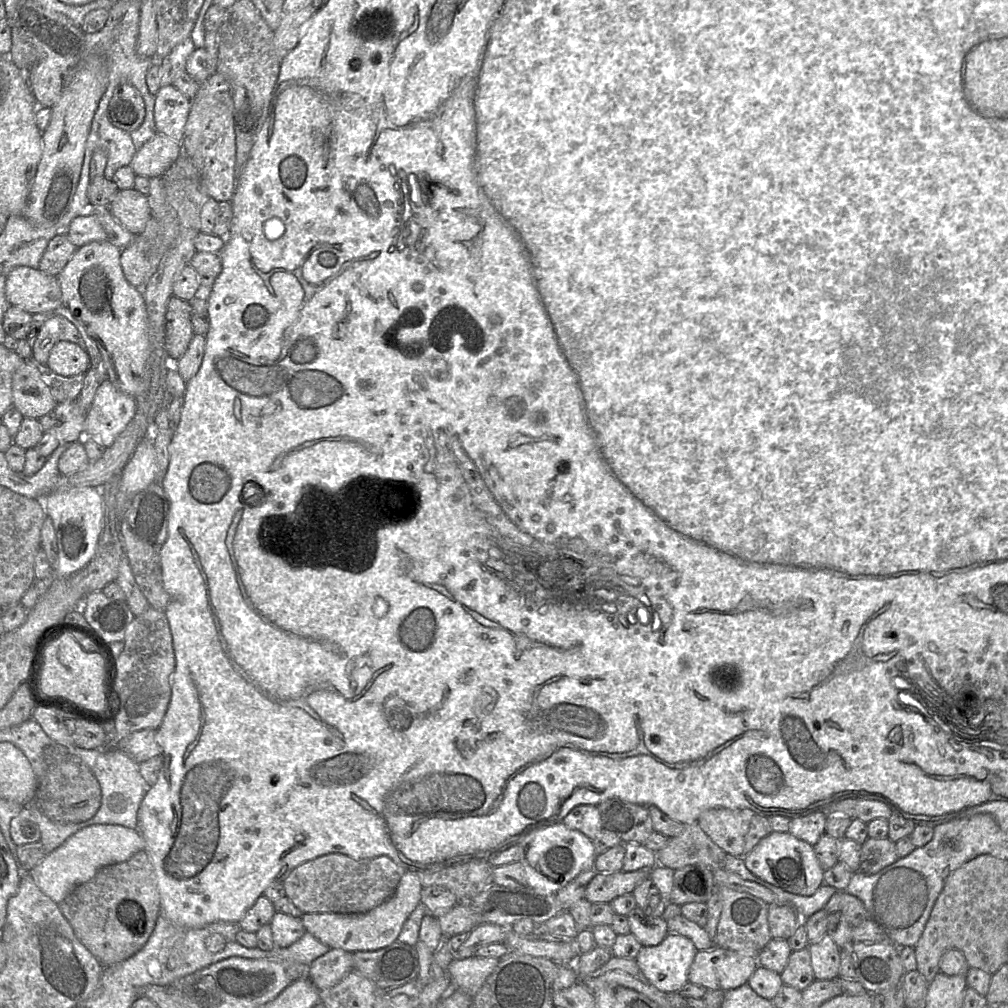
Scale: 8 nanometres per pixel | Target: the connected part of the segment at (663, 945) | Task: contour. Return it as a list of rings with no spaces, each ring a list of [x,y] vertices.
[[[669,933],[656,946],[643,946],[636,962],[644,976],[660,991],[677,993],[688,983],[697,950],[685,936]]]

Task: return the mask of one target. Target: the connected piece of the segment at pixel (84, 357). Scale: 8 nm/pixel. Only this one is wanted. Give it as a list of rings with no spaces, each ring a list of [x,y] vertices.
[[[59,341],[52,347],[47,360],[48,367],[61,376],[86,374],[90,368],[87,351],[70,341]]]

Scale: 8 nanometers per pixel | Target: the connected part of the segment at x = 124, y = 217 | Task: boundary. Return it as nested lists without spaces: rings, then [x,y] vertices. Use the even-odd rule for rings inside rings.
[[[135,188],[119,190],[108,208],[111,214],[134,235],[144,231],[151,217],[148,197]]]

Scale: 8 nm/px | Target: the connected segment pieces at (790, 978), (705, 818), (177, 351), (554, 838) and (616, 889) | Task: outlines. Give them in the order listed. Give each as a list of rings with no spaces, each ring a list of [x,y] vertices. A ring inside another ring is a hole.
[[[808,948],[792,951],[780,977],[783,985],[799,991],[805,990],[815,980]]]
[[[714,808],[703,812],[697,824],[727,854],[744,857],[745,836],[754,815],[747,808]]]
[[[173,295],[166,310],[166,351],[170,361],[186,353],[193,336],[190,302]]]
[[[562,822],[533,830],[517,844],[523,851],[519,862],[524,868],[526,886],[541,894],[556,894],[580,873],[593,869],[597,856],[588,837]]]
[[[650,870],[598,872],[587,884],[584,898],[590,903],[610,903],[616,897],[632,893],[639,883],[649,877]]]

